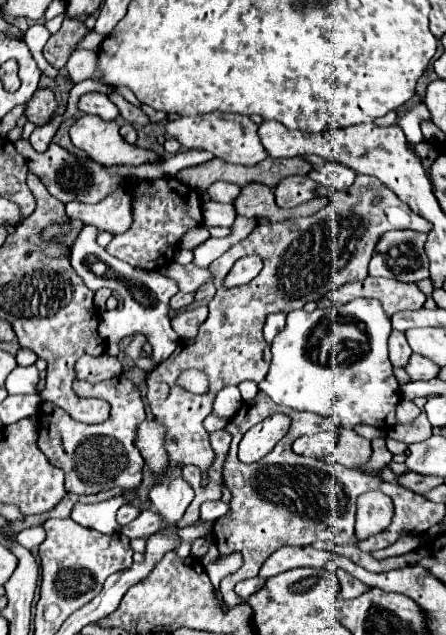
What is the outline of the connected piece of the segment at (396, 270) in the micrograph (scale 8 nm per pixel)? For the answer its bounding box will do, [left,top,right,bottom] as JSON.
[370,231,428,283]

